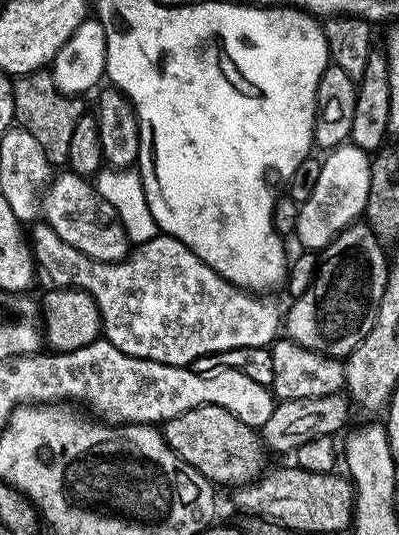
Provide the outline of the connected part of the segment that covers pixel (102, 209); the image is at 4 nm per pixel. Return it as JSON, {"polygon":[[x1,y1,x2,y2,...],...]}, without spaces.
{"polygon":[[69,170,54,177,43,193,42,219,61,238,61,242,69,242,76,250,81,250,94,260,113,262,124,259,129,252,129,241,125,226,121,226,121,218,117,218,117,210,100,198,94,183,88,177,78,176]]}

